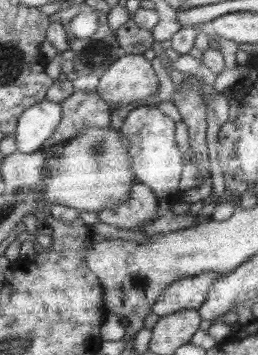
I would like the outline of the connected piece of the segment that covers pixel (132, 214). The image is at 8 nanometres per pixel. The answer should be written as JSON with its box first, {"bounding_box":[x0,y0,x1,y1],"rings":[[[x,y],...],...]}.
{"bounding_box":[98,181,160,230],"rings":[[[135,181],[126,203],[113,205],[110,209],[103,209],[98,213],[100,222],[117,225],[126,229],[138,230],[141,225],[156,219],[160,214],[157,194],[144,182]]]}

